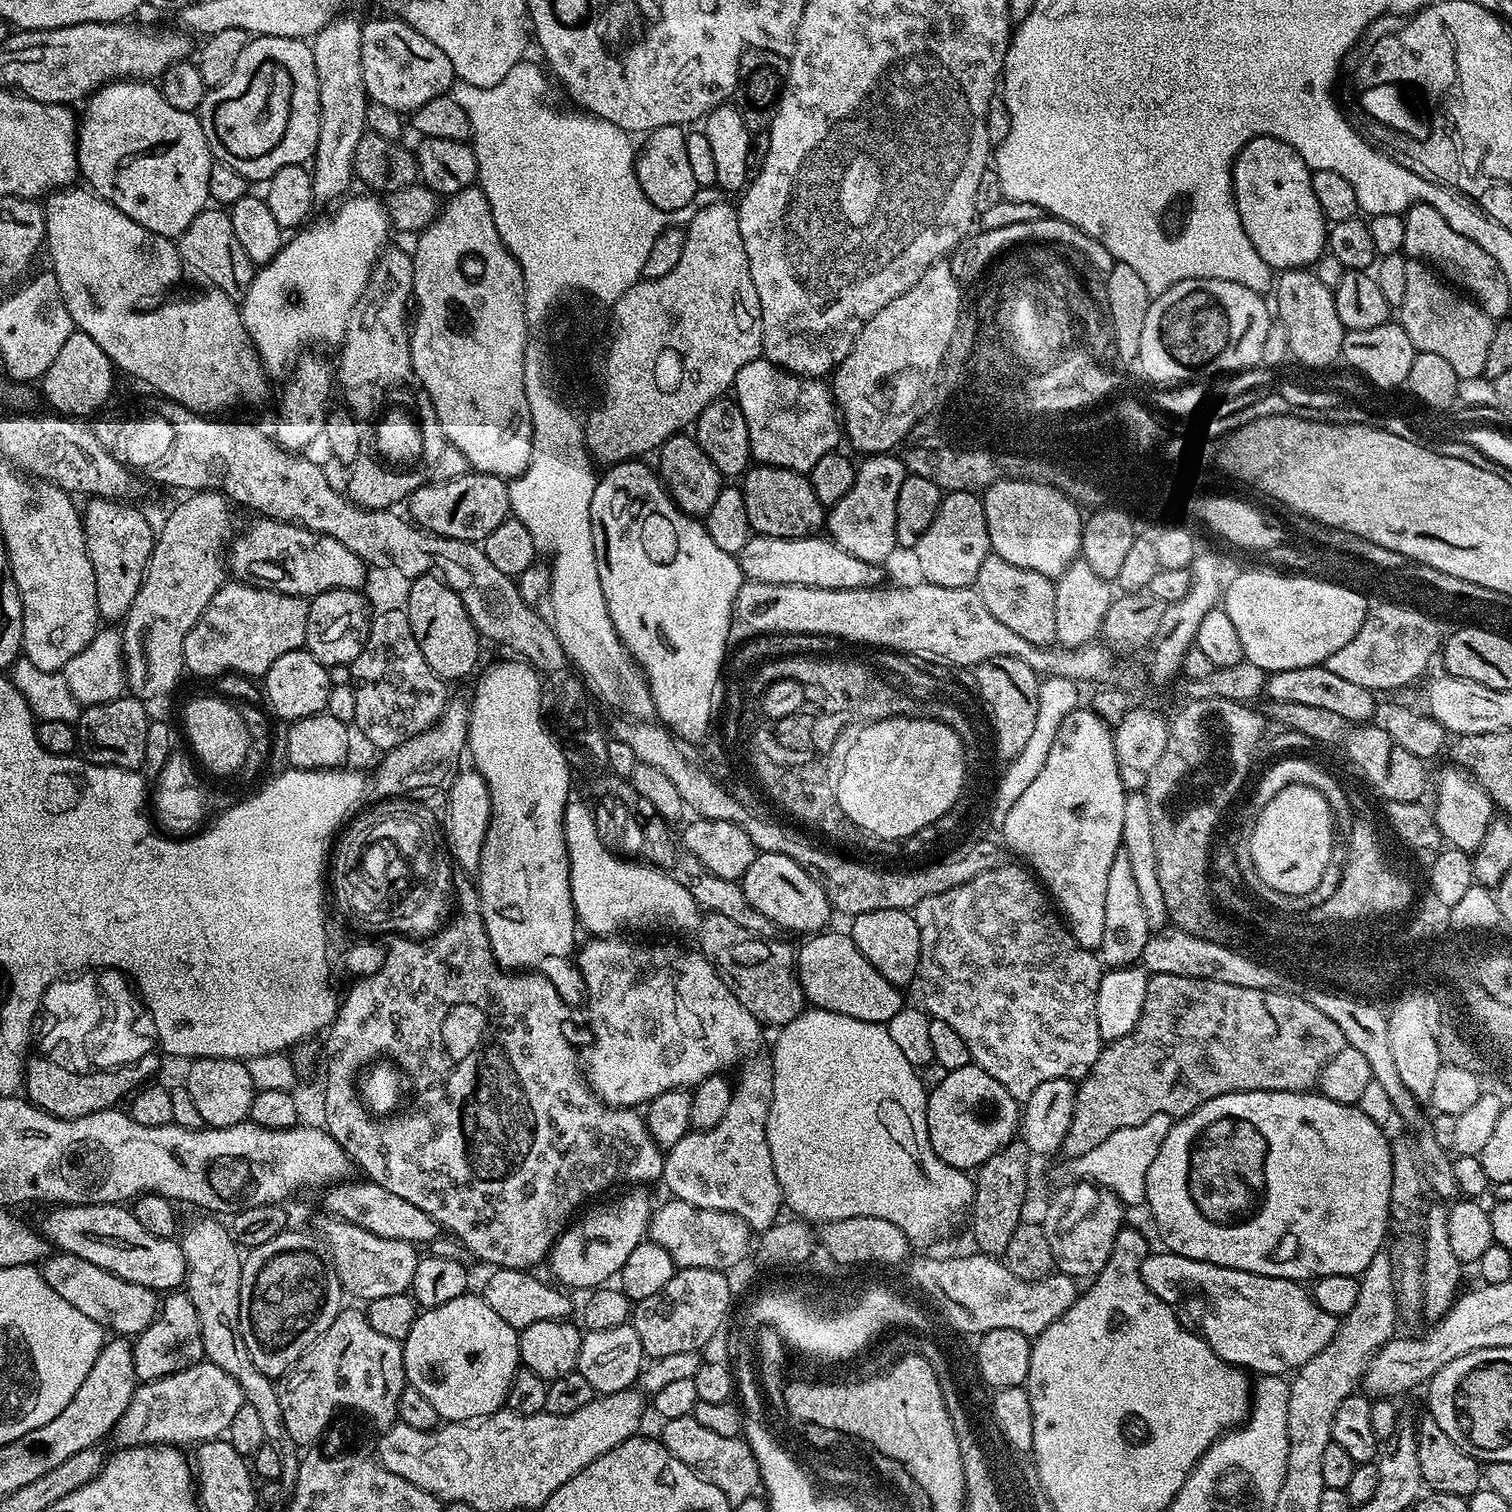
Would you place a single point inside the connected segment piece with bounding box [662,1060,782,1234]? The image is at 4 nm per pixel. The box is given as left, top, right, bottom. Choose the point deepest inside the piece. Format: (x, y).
(728, 1168)

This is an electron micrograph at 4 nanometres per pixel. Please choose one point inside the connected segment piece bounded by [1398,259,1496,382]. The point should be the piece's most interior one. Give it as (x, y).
(1438, 322)

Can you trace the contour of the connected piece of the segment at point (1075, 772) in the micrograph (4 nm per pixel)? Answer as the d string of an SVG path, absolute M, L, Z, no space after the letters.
M1091 707L1075 708L1058 730L1054 746L1050 746L1046 766L1042 766L1038 778L1030 782L1026 794L1014 802L1002 829L1003 843L1008 843L1021 856L1019 859L1046 885L1072 937L1082 947L1093 950L1099 949L1106 934L1106 877L1110 875L1110 862L1114 862L1122 848L1122 810L1126 789L1118 778L1113 735L1113 729Z

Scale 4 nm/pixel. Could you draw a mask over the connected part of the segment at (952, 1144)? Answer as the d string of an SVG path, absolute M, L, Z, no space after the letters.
M967 1064L958 1070L948 1072L942 1086L931 1089L928 1098L928 1137L936 1156L944 1164L961 1170L976 1170L985 1164L999 1148L1006 1145L1017 1135L1022 1124L1022 1108L1014 1097L1008 1093L986 1070L975 1064Z

